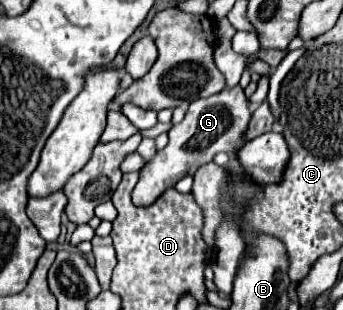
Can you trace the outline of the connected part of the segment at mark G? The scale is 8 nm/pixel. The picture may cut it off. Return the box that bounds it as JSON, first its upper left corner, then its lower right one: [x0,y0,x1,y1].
[133,87,251,207]

